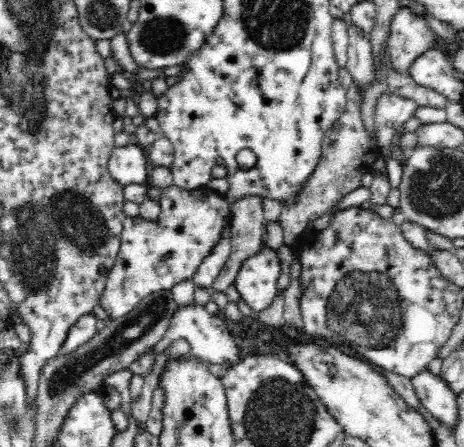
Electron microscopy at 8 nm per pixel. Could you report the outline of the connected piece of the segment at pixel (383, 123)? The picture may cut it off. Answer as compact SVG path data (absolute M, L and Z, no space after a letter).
M386 92L376 102L374 137L380 155L389 156L392 148L392 140L398 128L412 118L418 105L407 98Z

